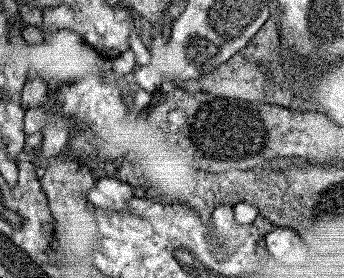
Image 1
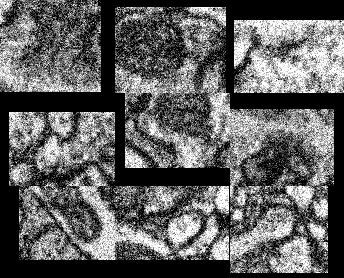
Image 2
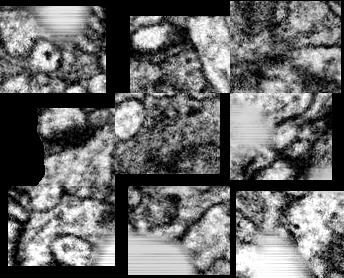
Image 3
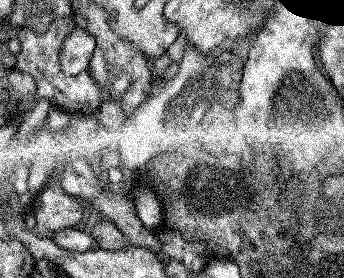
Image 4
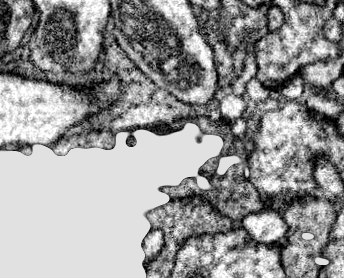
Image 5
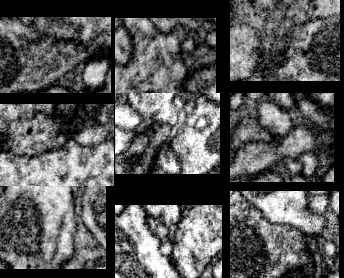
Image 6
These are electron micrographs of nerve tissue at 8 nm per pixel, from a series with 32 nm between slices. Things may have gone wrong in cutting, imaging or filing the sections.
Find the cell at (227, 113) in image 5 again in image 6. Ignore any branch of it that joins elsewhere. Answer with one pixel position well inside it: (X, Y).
(319, 203)

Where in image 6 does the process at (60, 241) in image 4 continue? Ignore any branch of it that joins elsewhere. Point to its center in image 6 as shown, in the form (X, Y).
(122, 115)

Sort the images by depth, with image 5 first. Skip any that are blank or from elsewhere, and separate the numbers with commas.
5, 1, 6, 2, 4, 3

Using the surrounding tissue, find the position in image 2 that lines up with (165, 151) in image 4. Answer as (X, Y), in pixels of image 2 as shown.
(203, 17)

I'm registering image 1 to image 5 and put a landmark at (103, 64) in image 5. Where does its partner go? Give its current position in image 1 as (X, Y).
(281, 40)

